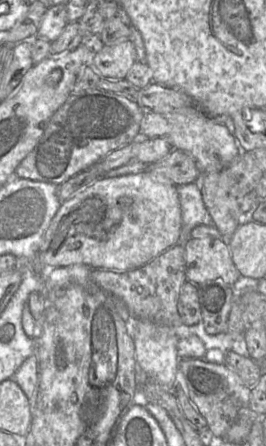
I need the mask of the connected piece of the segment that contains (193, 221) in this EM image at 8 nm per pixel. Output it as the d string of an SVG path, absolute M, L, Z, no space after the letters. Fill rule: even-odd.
M198 183L177 186L182 212L182 229L178 244L185 245L191 238L191 231L199 225L216 227L205 207Z

